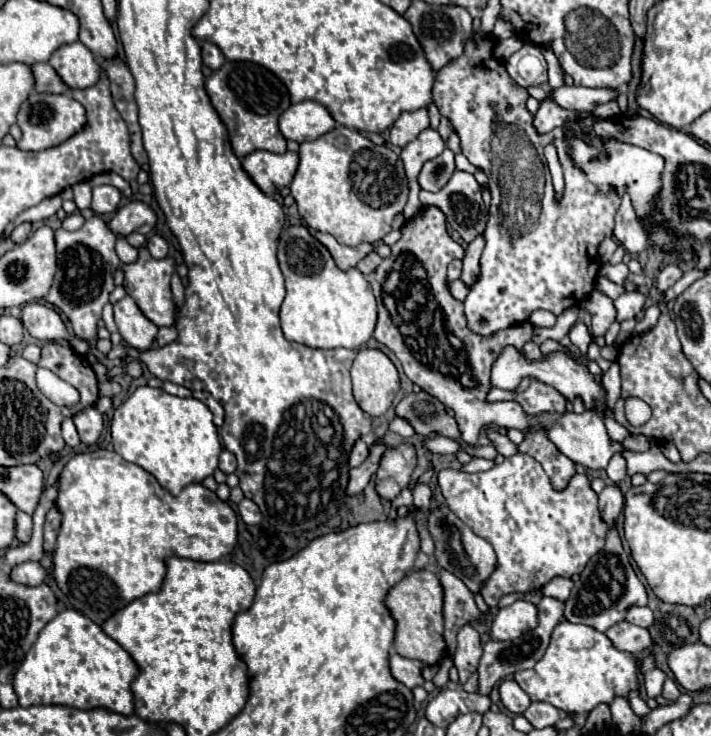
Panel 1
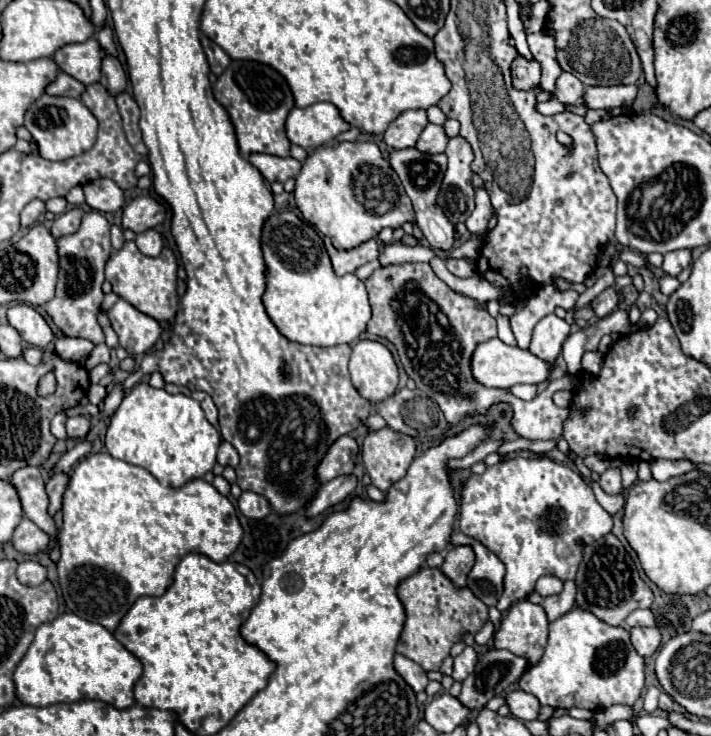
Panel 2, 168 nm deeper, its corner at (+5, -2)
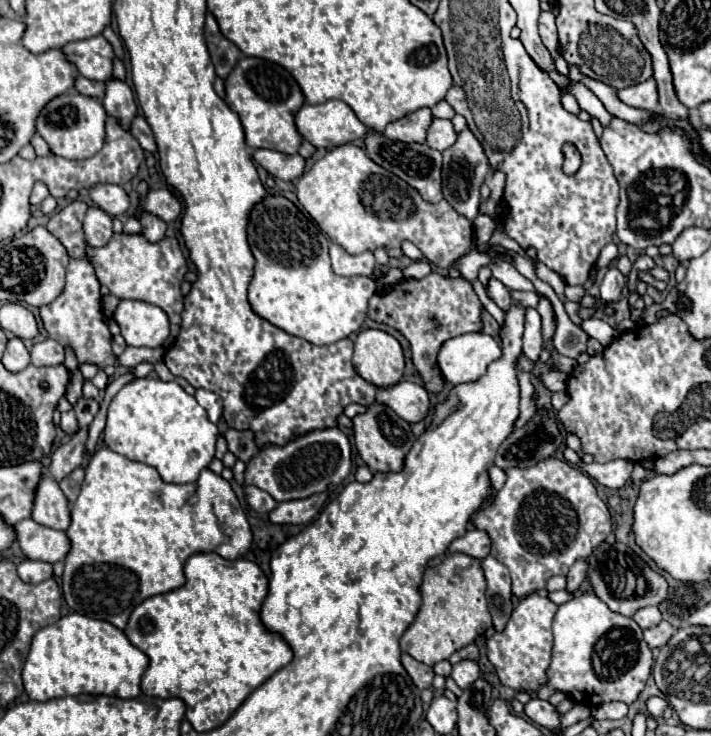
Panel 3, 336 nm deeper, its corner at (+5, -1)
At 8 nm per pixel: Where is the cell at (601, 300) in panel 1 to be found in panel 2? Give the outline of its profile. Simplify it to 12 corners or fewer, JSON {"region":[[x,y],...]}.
{"region":[[613,286],[605,288],[591,304],[599,318],[619,304]]}

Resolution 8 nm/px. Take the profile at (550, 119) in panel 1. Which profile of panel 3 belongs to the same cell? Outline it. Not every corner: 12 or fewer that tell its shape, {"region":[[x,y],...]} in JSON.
{"region":[[543,11],[539,35],[551,57],[557,59],[555,15]]}

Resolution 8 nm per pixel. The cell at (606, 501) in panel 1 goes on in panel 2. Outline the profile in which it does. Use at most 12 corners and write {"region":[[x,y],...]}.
{"region":[[607,468],[599,484],[609,494],[621,492],[619,468]]}

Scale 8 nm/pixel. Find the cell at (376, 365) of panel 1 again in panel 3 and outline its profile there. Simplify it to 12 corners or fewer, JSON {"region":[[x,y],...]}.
{"region":[[363,329],[355,371],[375,387],[393,387],[405,361],[395,337]]}

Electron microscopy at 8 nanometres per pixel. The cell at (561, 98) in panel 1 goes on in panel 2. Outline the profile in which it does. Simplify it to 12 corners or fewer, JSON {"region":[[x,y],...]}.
{"region":[[589,86],[587,108],[629,108],[639,86]]}

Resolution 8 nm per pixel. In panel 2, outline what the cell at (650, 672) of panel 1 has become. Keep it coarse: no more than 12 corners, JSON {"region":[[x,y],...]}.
{"region":[[651,686],[643,698],[643,710],[655,712],[659,690]]}

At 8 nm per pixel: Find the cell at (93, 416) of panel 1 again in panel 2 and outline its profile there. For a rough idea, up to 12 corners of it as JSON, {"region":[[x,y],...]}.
{"region":[[87,416],[67,418],[67,436],[83,440],[89,432]]}

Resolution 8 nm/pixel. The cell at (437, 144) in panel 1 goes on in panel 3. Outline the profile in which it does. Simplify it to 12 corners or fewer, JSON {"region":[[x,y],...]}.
{"region":[[433,119],[427,145],[449,149],[457,139],[451,121]]}

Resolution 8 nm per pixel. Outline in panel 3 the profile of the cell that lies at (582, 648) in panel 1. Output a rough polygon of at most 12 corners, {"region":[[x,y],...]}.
{"region":[[593,593],[553,619],[539,699],[631,705],[653,655]]}

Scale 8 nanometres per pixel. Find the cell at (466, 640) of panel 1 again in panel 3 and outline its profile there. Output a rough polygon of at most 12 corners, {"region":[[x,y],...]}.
{"region":[[473,659],[453,665],[451,679],[461,689],[471,687],[479,675]]}

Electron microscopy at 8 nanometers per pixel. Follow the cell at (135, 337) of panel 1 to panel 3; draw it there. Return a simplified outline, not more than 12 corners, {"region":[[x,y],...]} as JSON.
{"region":[[121,301],[113,313],[131,347],[161,347],[169,337],[163,309]]}

